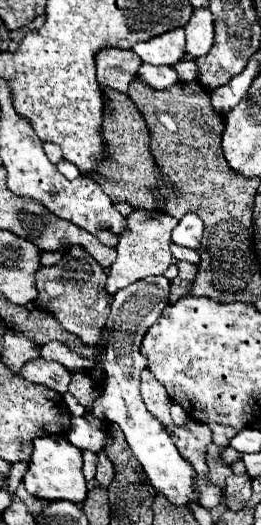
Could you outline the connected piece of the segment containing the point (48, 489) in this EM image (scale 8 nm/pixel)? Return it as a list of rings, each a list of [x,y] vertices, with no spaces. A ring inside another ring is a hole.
[[[64,433],[44,435],[44,437],[34,439],[34,453],[22,481],[30,495],[38,499],[46,499],[46,501],[66,499],[72,503],[82,503],[88,493],[86,479],[82,475],[82,451],[70,445]]]

